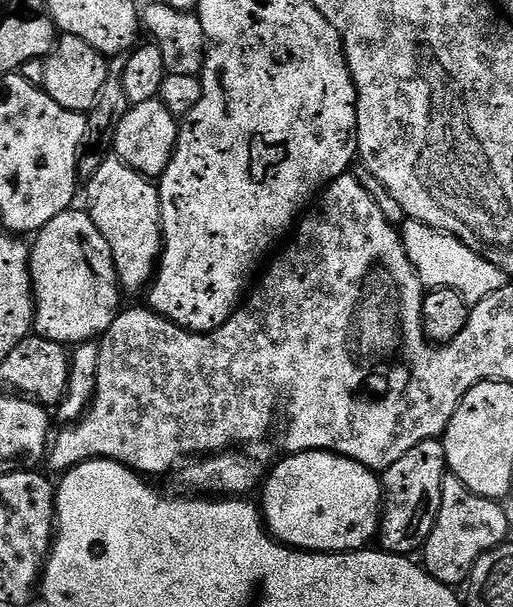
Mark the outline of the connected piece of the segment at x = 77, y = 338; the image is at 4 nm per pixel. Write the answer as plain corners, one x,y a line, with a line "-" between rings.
76,211
50,218
50,222
35,233
33,240
36,241
31,241
28,258
36,301
35,335
65,346
99,341
104,332
110,330
122,297
110,242
102,238
102,230
94,226
87,211

